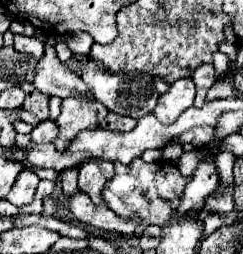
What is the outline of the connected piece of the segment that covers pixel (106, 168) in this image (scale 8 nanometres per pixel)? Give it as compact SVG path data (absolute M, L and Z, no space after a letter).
M86 161L80 167L80 177L78 177L78 187L84 191L96 205L102 203L102 189L106 181L114 175L114 165L110 161Z

